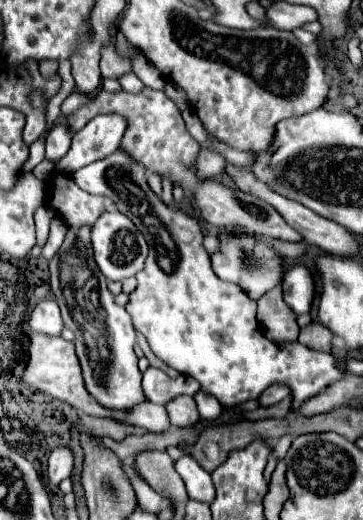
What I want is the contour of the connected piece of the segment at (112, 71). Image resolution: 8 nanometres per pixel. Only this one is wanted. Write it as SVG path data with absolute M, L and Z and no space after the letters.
M116 30L112 32L112 44L108 48L104 48L104 60L100 60L100 68L102 68L102 76L104 78L118 80L120 76L132 72L132 64L128 64L128 60L116 60L116 56L112 52L114 36L116 36Z

